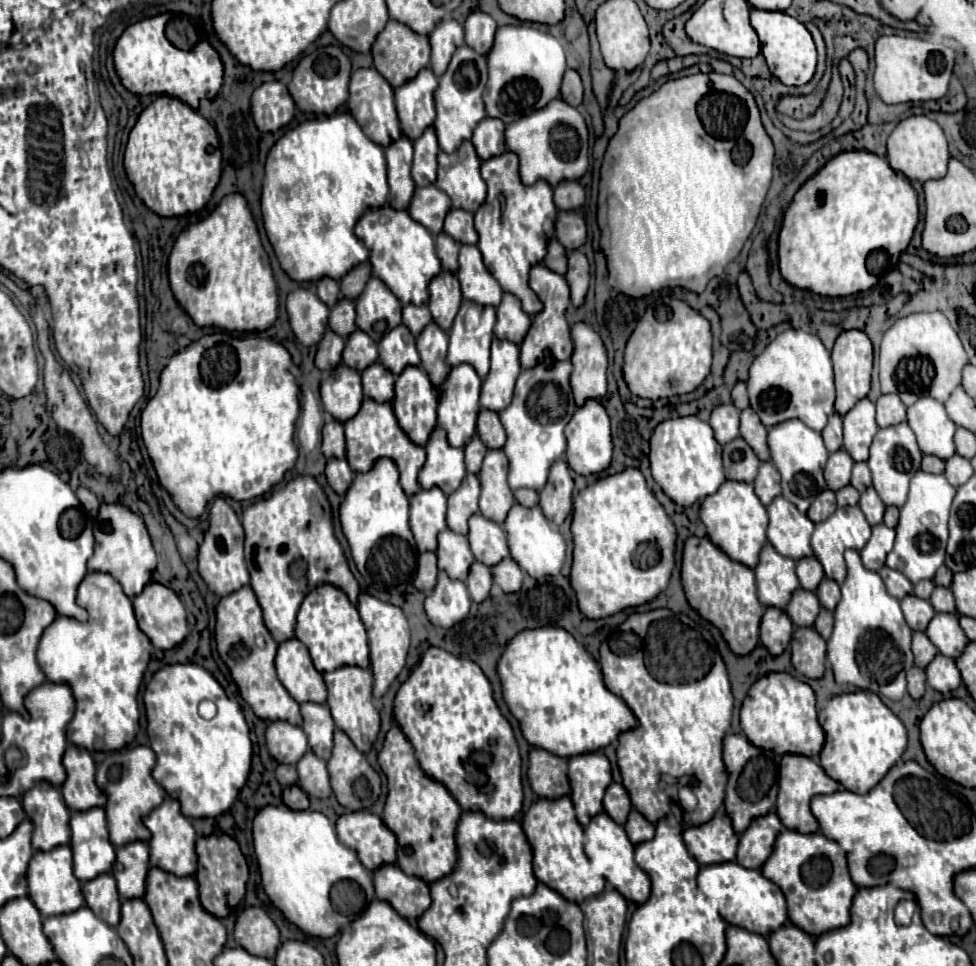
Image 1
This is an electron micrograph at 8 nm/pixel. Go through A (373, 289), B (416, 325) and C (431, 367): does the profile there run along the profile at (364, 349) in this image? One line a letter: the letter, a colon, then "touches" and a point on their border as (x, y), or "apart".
A: touches (367, 334)
B: apart
C: apart

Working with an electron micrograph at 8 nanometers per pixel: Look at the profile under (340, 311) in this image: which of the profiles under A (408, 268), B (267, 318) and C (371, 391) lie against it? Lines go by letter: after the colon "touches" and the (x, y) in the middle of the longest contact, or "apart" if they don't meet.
A: apart
B: apart
C: apart

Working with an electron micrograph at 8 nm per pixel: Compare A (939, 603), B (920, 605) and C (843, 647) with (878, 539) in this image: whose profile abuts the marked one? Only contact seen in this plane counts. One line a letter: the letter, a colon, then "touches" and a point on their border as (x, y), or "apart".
A: apart
B: apart
C: touches (864, 565)

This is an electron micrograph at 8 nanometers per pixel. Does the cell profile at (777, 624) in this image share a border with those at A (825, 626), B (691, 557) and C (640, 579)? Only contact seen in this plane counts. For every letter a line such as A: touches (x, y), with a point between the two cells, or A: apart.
A: apart
B: touches (759, 625)
C: apart

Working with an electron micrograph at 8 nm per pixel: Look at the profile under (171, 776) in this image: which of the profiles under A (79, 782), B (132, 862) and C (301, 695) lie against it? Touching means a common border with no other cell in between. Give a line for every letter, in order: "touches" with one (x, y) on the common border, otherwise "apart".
A: apart
B: apart
C: apart

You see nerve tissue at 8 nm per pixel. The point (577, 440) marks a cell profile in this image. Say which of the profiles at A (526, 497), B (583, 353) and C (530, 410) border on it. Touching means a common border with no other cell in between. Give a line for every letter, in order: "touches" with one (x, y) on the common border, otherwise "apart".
A: apart
B: touches (587, 400)
C: touches (564, 432)

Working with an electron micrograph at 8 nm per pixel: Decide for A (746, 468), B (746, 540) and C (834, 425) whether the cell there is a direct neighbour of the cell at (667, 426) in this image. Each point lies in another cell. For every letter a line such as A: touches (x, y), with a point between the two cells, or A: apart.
A: touches (722, 463)
B: touches (712, 493)
C: apart

